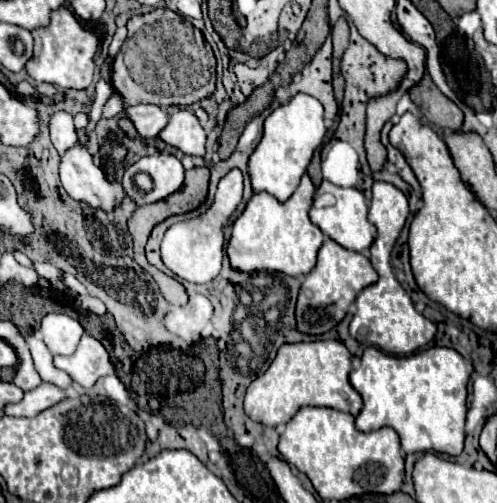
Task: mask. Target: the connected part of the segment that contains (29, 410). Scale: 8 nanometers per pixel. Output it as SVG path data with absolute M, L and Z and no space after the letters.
M42 384L36 390L30 390L24 394L24 398L16 404L6 404L4 414L6 416L22 416L22 418L32 418L40 414L42 410L58 404L62 398L66 398L66 392L56 388L54 384Z

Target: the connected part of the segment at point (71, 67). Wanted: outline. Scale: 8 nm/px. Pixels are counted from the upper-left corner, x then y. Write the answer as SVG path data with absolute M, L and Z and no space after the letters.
M58 8L52 12L52 20L46 28L34 30L34 56L28 60L26 70L36 82L50 82L58 88L86 88L92 82L94 54L98 50L98 34L94 28L80 22L68 8Z

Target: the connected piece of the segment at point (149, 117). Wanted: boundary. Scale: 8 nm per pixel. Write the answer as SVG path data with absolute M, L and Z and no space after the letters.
M136 104L128 108L126 114L134 124L134 128L138 130L138 134L146 140L156 138L158 132L168 124L168 114L160 106L152 104Z

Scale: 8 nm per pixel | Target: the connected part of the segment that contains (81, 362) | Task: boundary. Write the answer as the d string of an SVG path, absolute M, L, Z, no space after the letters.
M88 334L82 336L72 356L56 356L54 366L68 372L84 388L92 388L98 378L116 372L106 348Z

